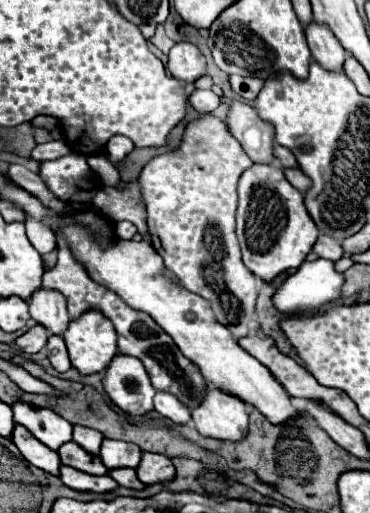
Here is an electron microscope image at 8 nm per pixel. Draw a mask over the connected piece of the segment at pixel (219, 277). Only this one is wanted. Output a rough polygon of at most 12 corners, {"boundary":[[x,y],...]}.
{"boundary":[[194,120],[140,172],[152,246],[236,340],[258,278],[242,264],[226,124]]}

